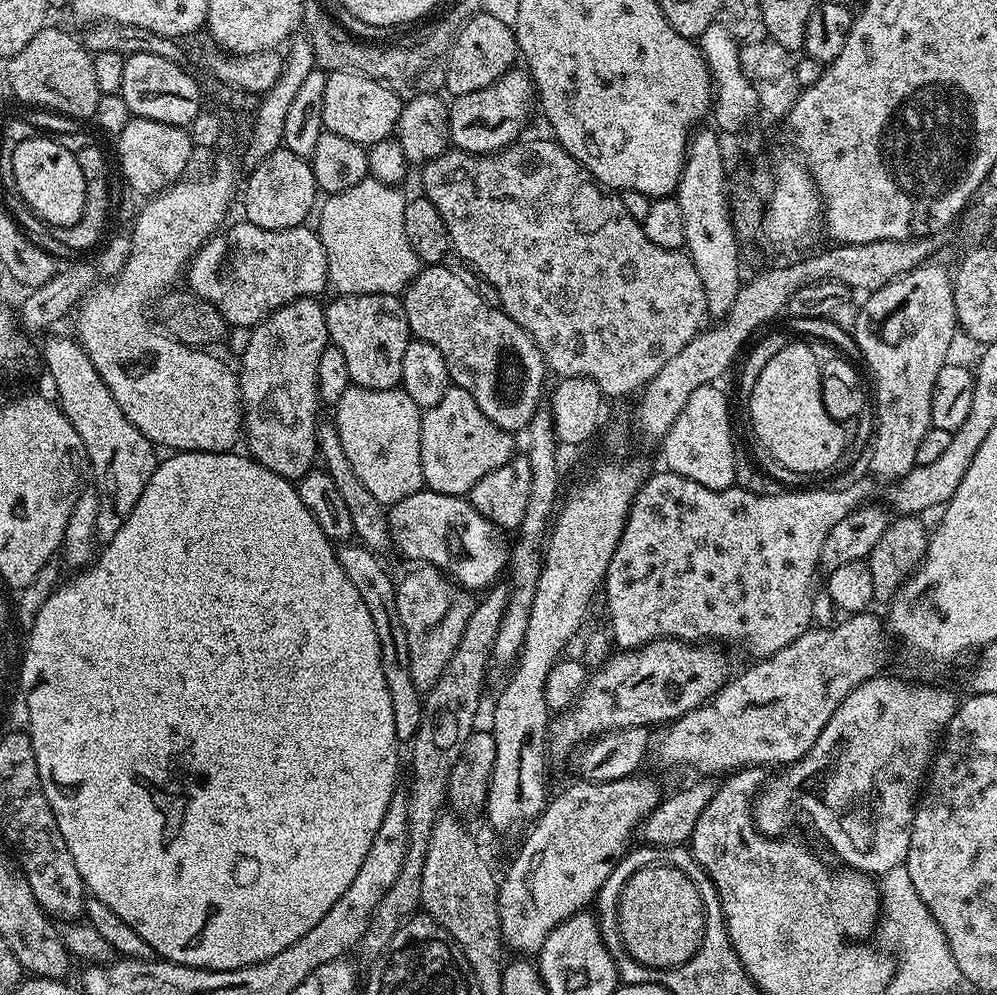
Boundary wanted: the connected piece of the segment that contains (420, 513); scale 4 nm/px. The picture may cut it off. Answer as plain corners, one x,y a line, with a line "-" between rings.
421,490
391,505
388,526
392,529
392,543
408,560
440,569
465,590
487,590
505,575
510,555
510,540
505,529
492,524
463,496
451,496
431,490

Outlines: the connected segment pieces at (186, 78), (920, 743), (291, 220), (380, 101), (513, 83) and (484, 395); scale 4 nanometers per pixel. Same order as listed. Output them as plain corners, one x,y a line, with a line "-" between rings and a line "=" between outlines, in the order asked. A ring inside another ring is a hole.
134,54
124,57
120,97
133,117
153,119
154,122
184,128
202,110
202,86
181,67
182,64
158,54
=
881,674
879,676
873,676
872,679
864,680
859,684
858,687
840,703
838,710
834,710
834,714
830,714
830,722
826,722
822,734
818,734
818,742
814,742
814,746
810,746
808,753
806,753
801,760
797,760
795,764
781,767
779,771
777,771
780,773
778,773
773,780
771,777
771,779
763,785
762,790
756,793
756,798
752,801
752,820
756,824
756,831
764,836
771,836
773,838
783,837
783,832
787,830
788,823
790,823
799,812
805,812
805,814
812,819
813,826
820,831
821,838
848,863
845,865
847,865
849,869
865,874
883,874
901,867
901,865
907,861
910,834
912,833
912,813
916,810
918,797
922,792
922,785
925,783
930,771
930,765
934,760
934,753
941,743
950,718
954,718
954,714
956,713
958,696
955,696
952,692
946,692
942,688
935,688
937,685
932,682
911,684
908,680
895,680
894,677
888,675
889,674
=
282,146
274,150
274,154
262,158
262,162
258,162
258,166
251,169
247,175
248,185
245,188
243,185
242,188
243,219
247,223
262,226
262,230
286,230
301,227
311,212
313,215
318,204
318,189
314,182
311,163
307,159
=
329,72
325,78
326,88
322,95
323,131
342,134
350,142
371,146
391,137
396,130
402,107
401,97
396,96
385,84
360,76
356,72
=
513,67
498,82
486,86
486,90
474,90
474,94
457,96
448,109
448,135
459,151
487,154
508,148
521,139
528,115
534,112
536,89
531,76
523,67
=
444,264
421,267
404,289
402,299
409,333
417,340
430,342
430,346
435,346
442,353
442,358
446,358
449,381
455,387
466,390
466,394
478,402
478,410
482,410
490,422
507,432
523,433
536,411
542,407
540,395
544,392
546,373
544,356
528,331
518,326
518,322
504,313
503,308
495,303
487,304
458,273
451,272

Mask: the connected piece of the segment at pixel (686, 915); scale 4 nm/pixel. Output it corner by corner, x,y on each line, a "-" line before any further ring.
665,863
648,865
632,873
619,900
617,928
627,952
651,968
685,964
704,940
705,916
699,885
684,871

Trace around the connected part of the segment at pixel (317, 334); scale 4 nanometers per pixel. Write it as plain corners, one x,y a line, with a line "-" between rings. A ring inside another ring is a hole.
304,297
296,299
294,303
288,303
284,307
277,308
267,319
261,320
259,324
252,328
250,343
248,343
245,352
240,356
243,368
242,370
239,369
238,379
240,381
240,397
244,406
244,426
242,430
245,436
244,442
247,442
249,448
247,448
247,451
253,459
266,466
272,473
276,473
280,477
293,482
298,482
306,473
310,472
318,458
316,451
316,425
318,417
316,416
318,414
318,406
320,407
320,399
317,394
317,368
319,359
322,358
322,352
326,345
330,343
324,312
325,307
320,302
315,297

